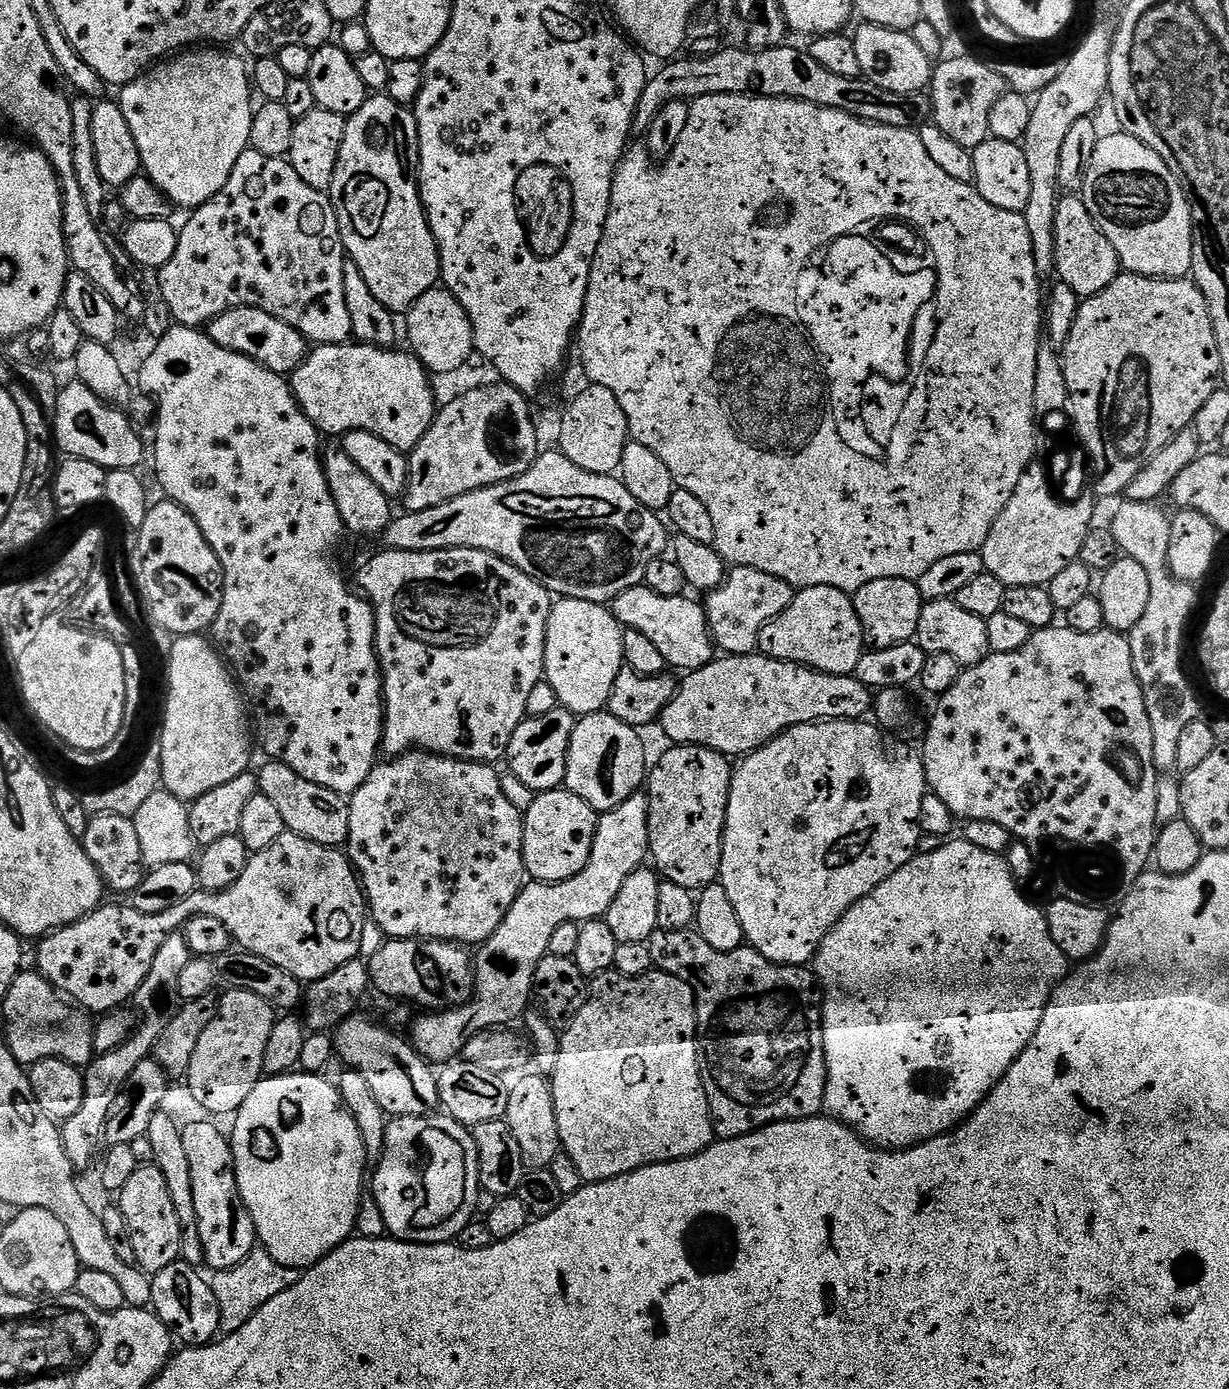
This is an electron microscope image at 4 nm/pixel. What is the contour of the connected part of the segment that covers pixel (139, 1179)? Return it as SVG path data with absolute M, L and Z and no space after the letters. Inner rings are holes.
M142 1166L134 1170L130 1182L126 1182L126 1186L118 1193L118 1207L130 1230L136 1264L143 1272L161 1272L175 1260L181 1259L182 1227L179 1226L177 1211L174 1210L173 1199L162 1170L155 1166Z

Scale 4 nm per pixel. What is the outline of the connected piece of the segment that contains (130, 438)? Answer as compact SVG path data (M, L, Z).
M79 382L66 383L59 389L57 394L57 412L51 417L50 427L54 433L54 444L57 449L64 451L65 457L74 460L94 462L106 470L113 468L139 469L144 463L144 440L136 433L134 425L128 421L127 411L113 406L107 400L103 400L94 390Z

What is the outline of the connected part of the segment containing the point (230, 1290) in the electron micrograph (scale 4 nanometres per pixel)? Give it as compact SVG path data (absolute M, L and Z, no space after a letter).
M257 1246L249 1256L242 1258L242 1262L238 1262L238 1266L221 1272L213 1271L211 1275L214 1298L218 1298L220 1330L227 1334L242 1330L242 1326L246 1326L246 1322L250 1322L250 1318L254 1318L254 1314L258 1314L258 1310L270 1302L270 1298L278 1298L282 1290L290 1290L290 1286L300 1280L302 1272L301 1269L287 1268L274 1262L274 1258L263 1246Z

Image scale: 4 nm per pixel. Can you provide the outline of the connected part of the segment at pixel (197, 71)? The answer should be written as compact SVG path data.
M208 46L203 50L188 50L173 55L167 62L157 63L137 80L123 85L119 92L120 109L122 114L126 114L126 122L130 122L134 142L138 142L143 175L150 177L154 186L158 186L158 190L162 190L162 194L166 194L177 209L195 210L214 198L214 194L226 186L226 178L230 178L234 162L249 151L254 85L250 79L249 65L231 56L228 50Z

